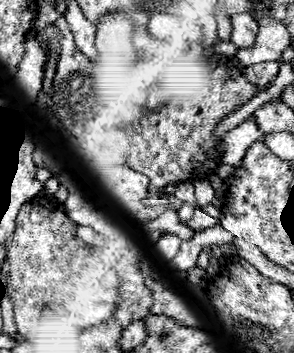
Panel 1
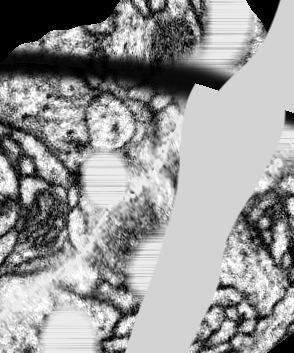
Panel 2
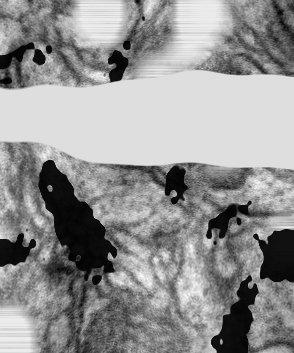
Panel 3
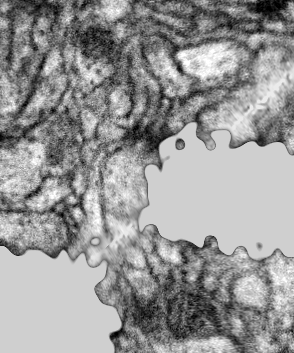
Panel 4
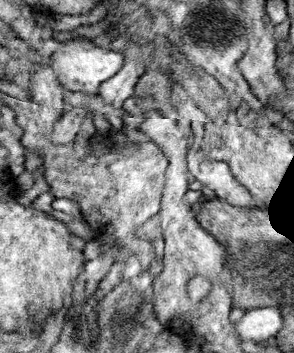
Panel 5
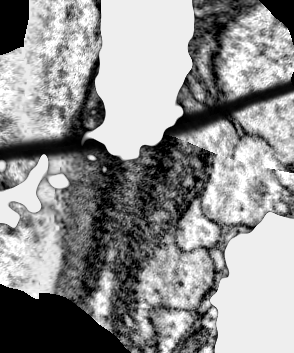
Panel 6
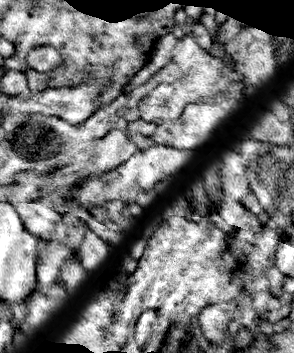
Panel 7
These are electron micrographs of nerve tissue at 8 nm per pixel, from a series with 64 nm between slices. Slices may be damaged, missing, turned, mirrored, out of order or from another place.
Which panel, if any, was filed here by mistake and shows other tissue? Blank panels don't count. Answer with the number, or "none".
6

